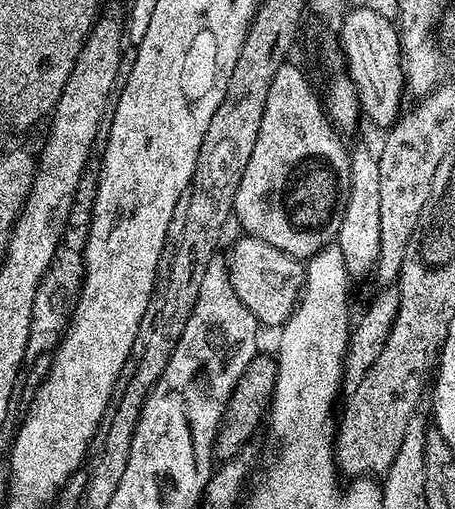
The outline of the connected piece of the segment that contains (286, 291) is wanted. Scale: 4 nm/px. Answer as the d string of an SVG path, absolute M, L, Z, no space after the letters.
M239 236L226 259L233 290L237 296L241 296L241 304L245 304L245 308L249 308L249 312L253 312L253 316L264 327L282 327L291 317L291 311L303 292L304 263L281 252L281 248L273 248L273 244L265 244L265 240L250 236Z

